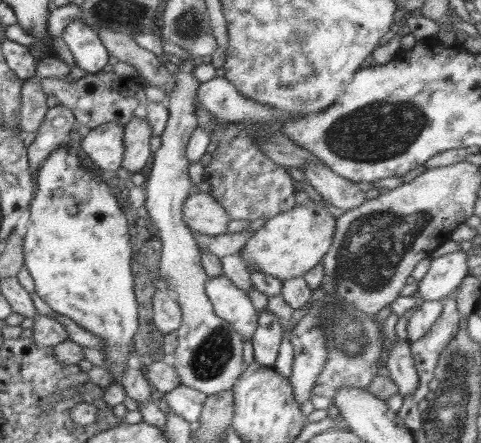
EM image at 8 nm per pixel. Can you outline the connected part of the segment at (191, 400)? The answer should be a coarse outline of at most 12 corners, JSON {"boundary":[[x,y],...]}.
{"boundary":[[180,385],[165,393],[168,407],[194,425],[207,396]]}

